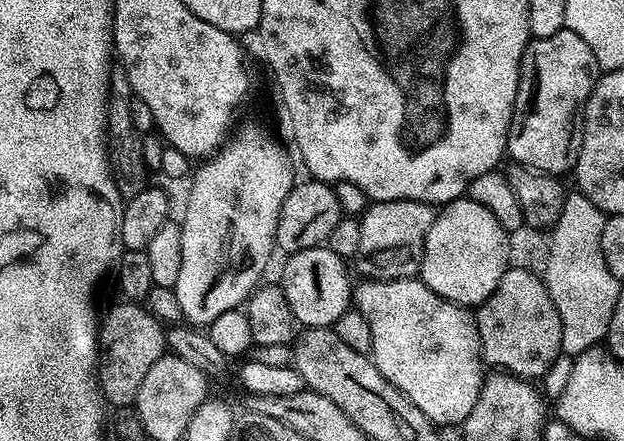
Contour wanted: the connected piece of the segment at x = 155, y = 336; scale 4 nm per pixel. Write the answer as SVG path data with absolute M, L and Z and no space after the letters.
M122 304L113 306L107 314L104 312L99 327L99 392L111 407L134 406L149 367L165 356L165 329L159 318L142 304Z

